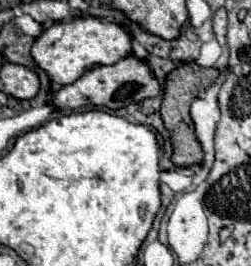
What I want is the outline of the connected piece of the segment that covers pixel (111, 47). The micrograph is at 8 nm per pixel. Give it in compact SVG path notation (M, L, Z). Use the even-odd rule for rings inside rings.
M77 17L59 21L47 27L33 43L31 55L39 69L43 69L51 83L69 85L95 65L115 65L131 53L131 37L115 23L101 23L95 17Z

